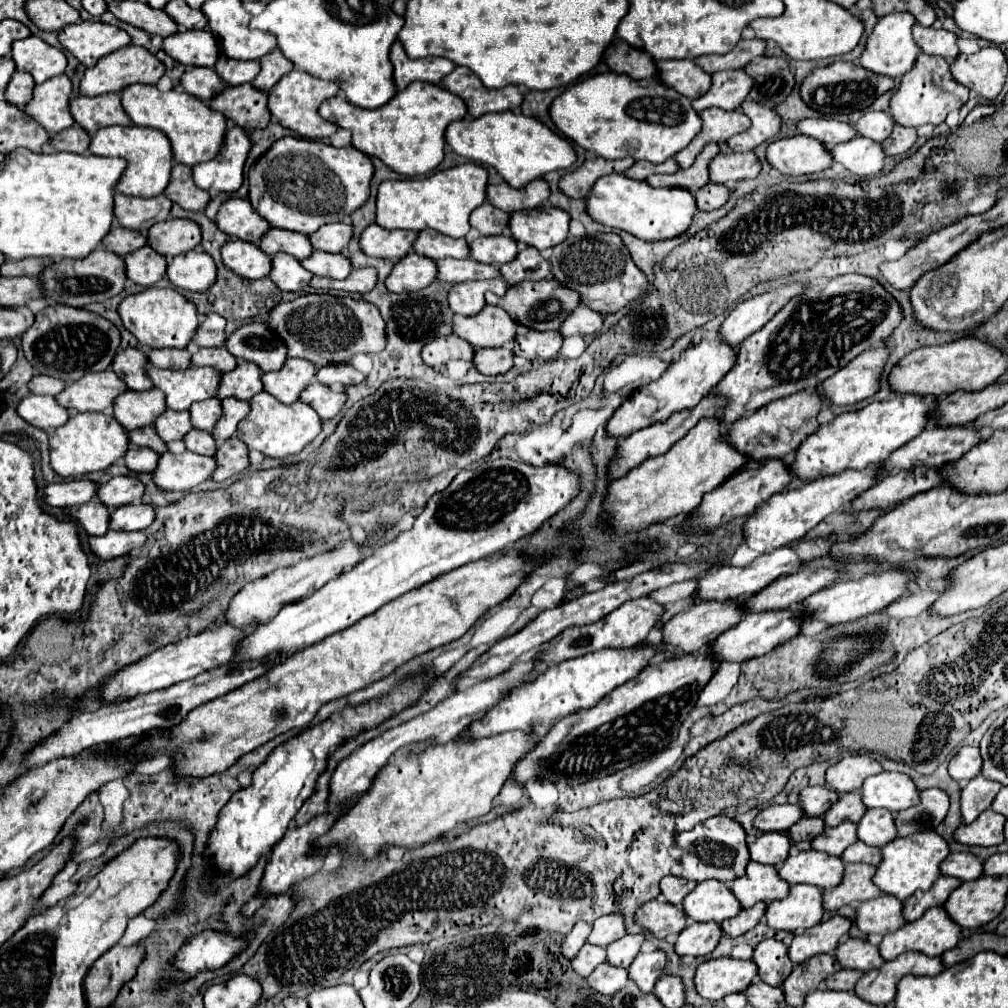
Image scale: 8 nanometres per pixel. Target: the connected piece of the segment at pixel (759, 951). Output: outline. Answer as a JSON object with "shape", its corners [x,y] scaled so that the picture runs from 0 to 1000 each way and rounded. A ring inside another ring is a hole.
{"shape":[[[758,932],[748,941],[746,953],[752,957],[752,967],[758,975],[774,979],[786,965],[786,953],[782,951],[782,939],[772,932]]]}

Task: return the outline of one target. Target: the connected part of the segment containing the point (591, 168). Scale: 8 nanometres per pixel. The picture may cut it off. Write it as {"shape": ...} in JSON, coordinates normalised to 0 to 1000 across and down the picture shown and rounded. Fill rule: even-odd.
{"shape":[[[585,156],[581,158],[573,168],[563,170],[558,178],[556,178],[556,188],[569,197],[581,195],[585,191],[585,188],[589,186],[589,182],[605,172],[619,172],[621,168],[625,168],[629,164],[627,156],[615,158],[615,160],[605,160],[605,158],[597,158],[597,156]]]}

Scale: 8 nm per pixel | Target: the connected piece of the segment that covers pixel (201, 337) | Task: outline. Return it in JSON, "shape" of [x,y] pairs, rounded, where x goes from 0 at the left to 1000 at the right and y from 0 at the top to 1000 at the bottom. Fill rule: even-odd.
{"shape":[[[206,311],[204,316],[198,320],[198,326],[194,328],[190,340],[196,344],[220,344],[224,338],[222,326],[224,326],[224,316],[214,311]]]}

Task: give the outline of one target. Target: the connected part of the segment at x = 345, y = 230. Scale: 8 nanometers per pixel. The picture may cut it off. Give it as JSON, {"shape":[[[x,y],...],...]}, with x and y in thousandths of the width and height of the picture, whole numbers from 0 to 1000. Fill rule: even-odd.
{"shape":[[[327,221],[321,223],[317,229],[308,233],[308,239],[312,247],[325,249],[325,251],[339,251],[343,249],[347,237],[349,237],[349,223],[347,221]]]}

